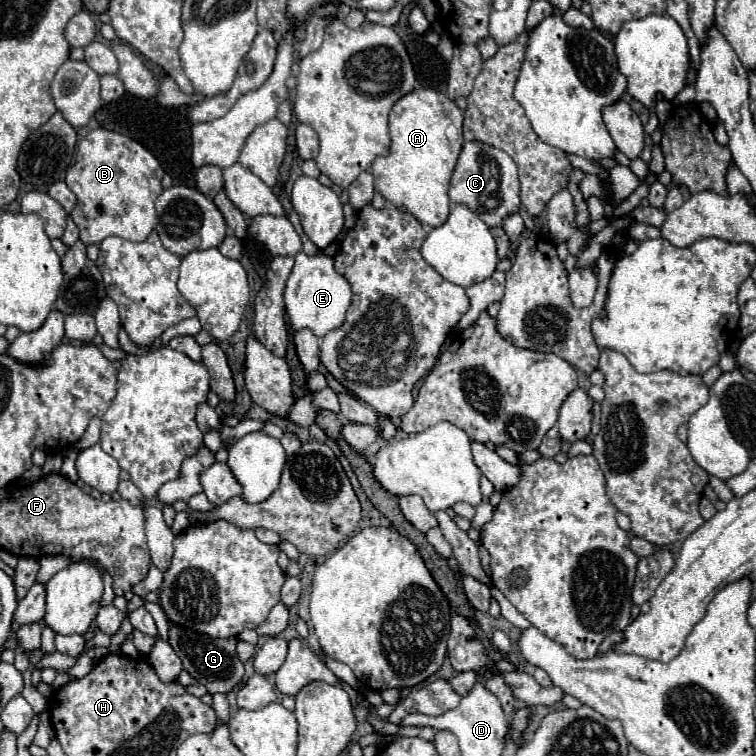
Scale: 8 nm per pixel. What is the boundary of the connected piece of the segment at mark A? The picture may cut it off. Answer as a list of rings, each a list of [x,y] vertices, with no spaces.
[[[413,89],[403,95],[389,113],[389,155],[373,161],[375,191],[395,207],[409,211],[421,223],[439,227],[449,215],[449,181],[463,147],[463,111],[445,93]]]

